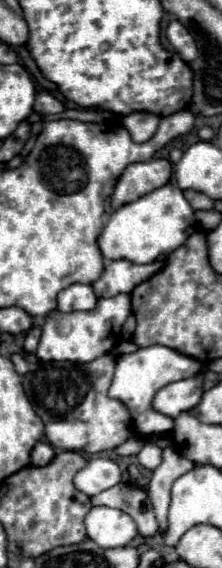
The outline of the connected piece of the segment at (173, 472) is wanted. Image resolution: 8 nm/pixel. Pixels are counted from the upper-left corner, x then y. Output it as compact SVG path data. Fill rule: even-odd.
M166 446L162 450L162 464L152 472L150 486L148 486L148 496L152 500L154 514L158 518L160 534L164 534L164 526L168 526L166 514L168 514L168 506L170 506L172 482L192 468L194 468L194 464L190 460L186 460L180 452L176 452L172 446Z

